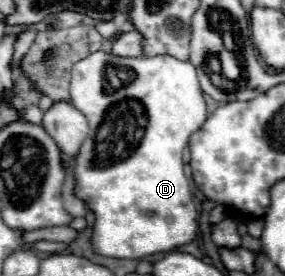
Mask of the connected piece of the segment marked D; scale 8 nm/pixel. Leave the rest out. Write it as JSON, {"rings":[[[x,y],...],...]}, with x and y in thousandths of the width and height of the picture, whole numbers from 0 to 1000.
{"rings":[[[319,192],[291,221],[263,228],[249,250],[249,373],[305,424],[312,438],[312,489],[291,511],[277,554],[256,569],[249,605],[256,605],[256,649],[263,649],[263,714],[298,728],[298,743],[326,764],[333,779],[333,815],[326,815],[326,851],[319,851],[319,888],[326,909],[368,931],[425,931],[425,938],[502,938],[537,917],[593,917],[614,909],[635,888],[670,880],[691,859],[691,779],[684,779],[684,736],[677,736],[677,699],[670,670],[649,641],[649,598],[642,598],[642,540],[663,518],[663,496],[719,446],[726,431],[726,380],[712,359],[712,330],[691,293],[691,257],[670,243],[663,221],[621,221],[593,199],[558,199],[544,214],[502,214],[502,207],[404,207],[389,192]]]}

